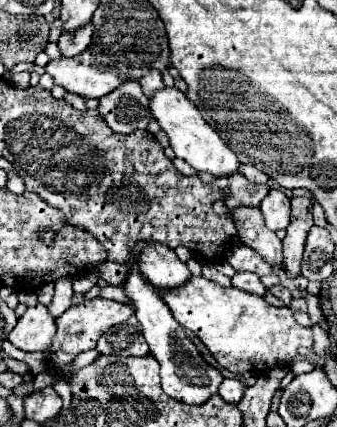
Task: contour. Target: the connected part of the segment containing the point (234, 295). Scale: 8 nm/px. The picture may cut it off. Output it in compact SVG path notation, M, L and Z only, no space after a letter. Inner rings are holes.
M191 276L181 290L161 290L175 320L195 332L215 356L219 366L243 374L267 374L279 364L289 364L301 348L313 346L311 328L295 322L291 308L271 306L265 298L245 294L237 288L223 288L203 276Z

